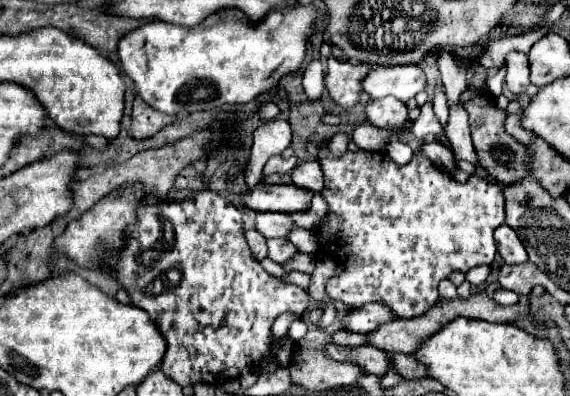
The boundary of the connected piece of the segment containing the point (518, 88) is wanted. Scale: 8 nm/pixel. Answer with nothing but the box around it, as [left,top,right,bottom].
[504,52,530,94]

